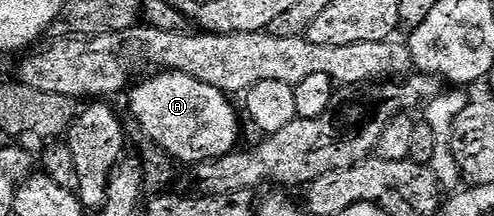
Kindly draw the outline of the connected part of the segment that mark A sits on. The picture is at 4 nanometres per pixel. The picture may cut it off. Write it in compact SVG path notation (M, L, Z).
M156 71L141 85L133 84L127 97L132 117L140 124L141 131L169 158L177 157L191 167L200 161L213 161L237 152L240 121L235 107L228 102L231 101L229 94L218 87L210 87L185 73Z

